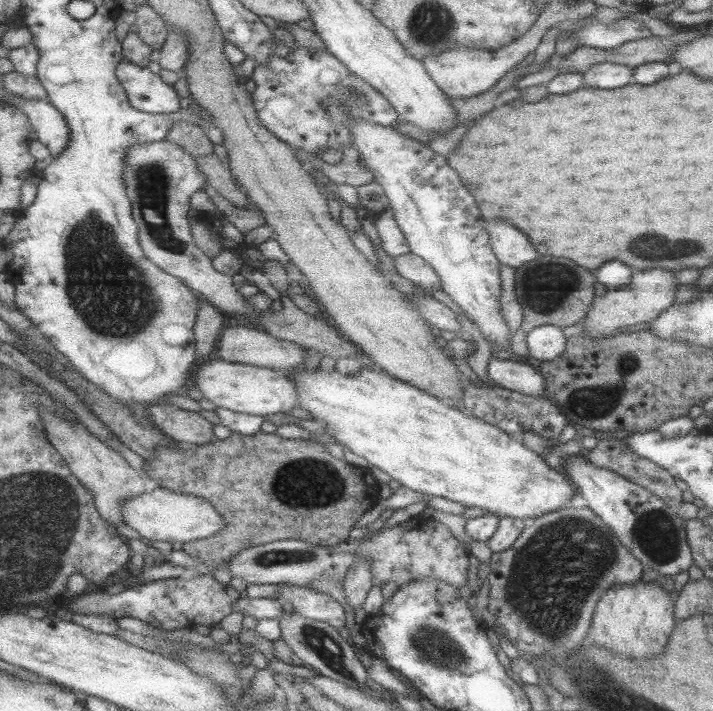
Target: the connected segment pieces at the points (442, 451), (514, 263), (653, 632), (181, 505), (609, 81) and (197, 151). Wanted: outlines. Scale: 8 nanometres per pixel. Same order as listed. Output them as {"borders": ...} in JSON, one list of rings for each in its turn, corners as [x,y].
{"borders":[[[[335,367],[330,371],[325,371],[317,368],[316,371],[310,372],[307,369],[295,370],[290,375],[290,379],[294,382],[298,392],[298,406],[305,409],[314,420],[319,420],[326,424],[328,434],[332,441],[342,445],[356,454],[359,458],[366,459],[369,466],[376,467],[381,471],[390,475],[394,480],[398,481],[401,486],[405,486],[416,492],[425,492],[432,497],[441,497],[455,503],[463,504],[469,507],[482,508],[490,514],[497,514],[502,518],[539,518],[544,514],[551,514],[551,512],[559,512],[563,507],[569,507],[569,502],[577,493],[577,487],[574,482],[564,472],[557,472],[556,468],[551,469],[545,457],[541,458],[538,452],[531,450],[520,437],[511,436],[504,429],[499,428],[495,424],[487,422],[483,418],[477,418],[468,414],[461,409],[447,405],[442,399],[437,398],[434,394],[429,394],[426,390],[421,390],[419,387],[413,386],[411,383],[405,382],[401,379],[396,379],[389,373],[383,372],[378,367],[374,369],[361,369],[357,374],[346,375],[339,372]]],[[[507,222],[490,225],[490,233],[498,259],[505,266],[519,268],[539,256],[533,242],[515,226],[509,226]]],[[[639,580],[611,585],[599,600],[599,606],[595,606],[593,642],[603,644],[603,648],[621,658],[645,658],[663,650],[675,624],[674,602],[658,584]]],[[[149,486],[145,494],[127,500],[123,504],[123,517],[125,523],[143,539],[183,544],[199,538],[213,538],[228,525],[227,520],[209,500],[191,494],[179,494],[163,486]]],[[[603,62],[590,66],[589,70],[581,74],[583,86],[595,86],[595,88],[619,88],[625,84],[631,84],[633,70],[629,66]]],[[[177,121],[172,124],[165,139],[168,142],[183,147],[187,153],[195,156],[195,158],[214,154],[213,145],[215,142],[199,124]]]]}

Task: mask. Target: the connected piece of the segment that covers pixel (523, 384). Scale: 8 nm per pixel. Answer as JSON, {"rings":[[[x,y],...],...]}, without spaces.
{"rings":[[[513,358],[508,360],[490,359],[487,367],[487,378],[509,390],[519,391],[530,396],[549,397],[553,400],[552,396],[548,394],[546,380],[541,371],[538,368],[533,368],[533,366],[523,363],[521,360]]]}

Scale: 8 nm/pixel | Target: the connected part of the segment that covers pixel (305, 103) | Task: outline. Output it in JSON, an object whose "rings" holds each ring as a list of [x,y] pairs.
{"rings":[[[300,46],[285,58],[271,56],[267,64],[255,66],[251,79],[257,85],[252,94],[263,126],[293,149],[303,149],[315,157],[353,146],[352,118],[381,126],[392,126],[401,118],[382,92],[351,72],[328,49],[315,52]]]}

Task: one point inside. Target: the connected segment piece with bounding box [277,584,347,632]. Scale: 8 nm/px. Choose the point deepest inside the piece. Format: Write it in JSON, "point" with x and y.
{"point":[315,605]}

